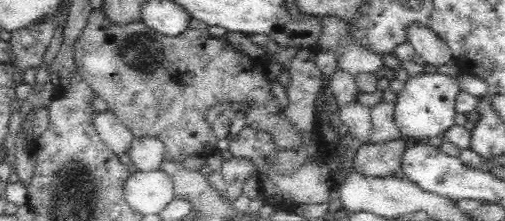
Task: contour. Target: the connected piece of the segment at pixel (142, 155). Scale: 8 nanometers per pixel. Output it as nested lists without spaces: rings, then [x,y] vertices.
[[[153,137],[135,138],[127,154],[137,171],[160,171],[166,161],[166,147],[162,140]]]

